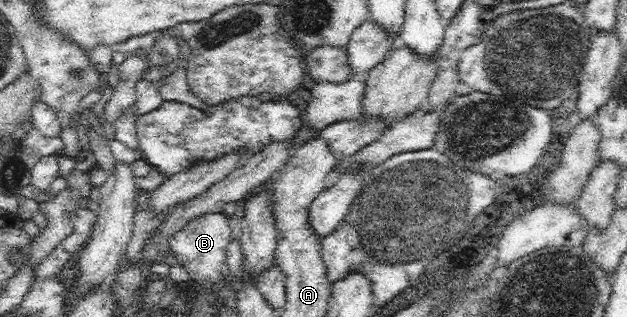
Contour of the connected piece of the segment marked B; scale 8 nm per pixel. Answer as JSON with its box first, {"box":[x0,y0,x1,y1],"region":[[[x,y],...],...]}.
{"box":[167,213,231,293],"region":[[[209,213],[189,220],[183,230],[167,238],[171,254],[186,270],[189,282],[197,282],[200,288],[209,293],[216,293],[229,280],[226,248],[231,242],[231,229],[224,213]]]}

